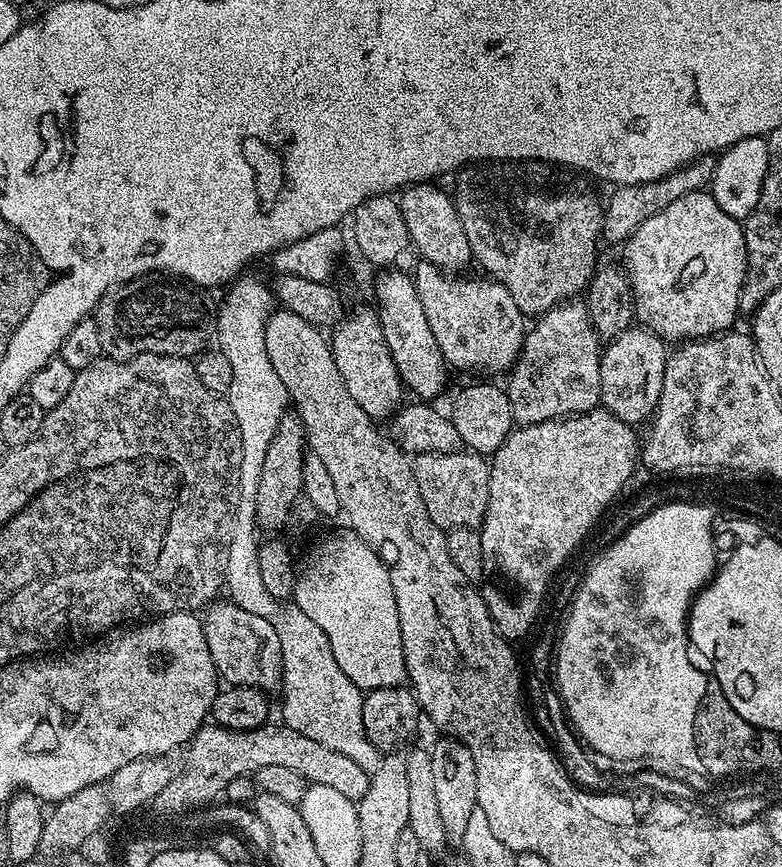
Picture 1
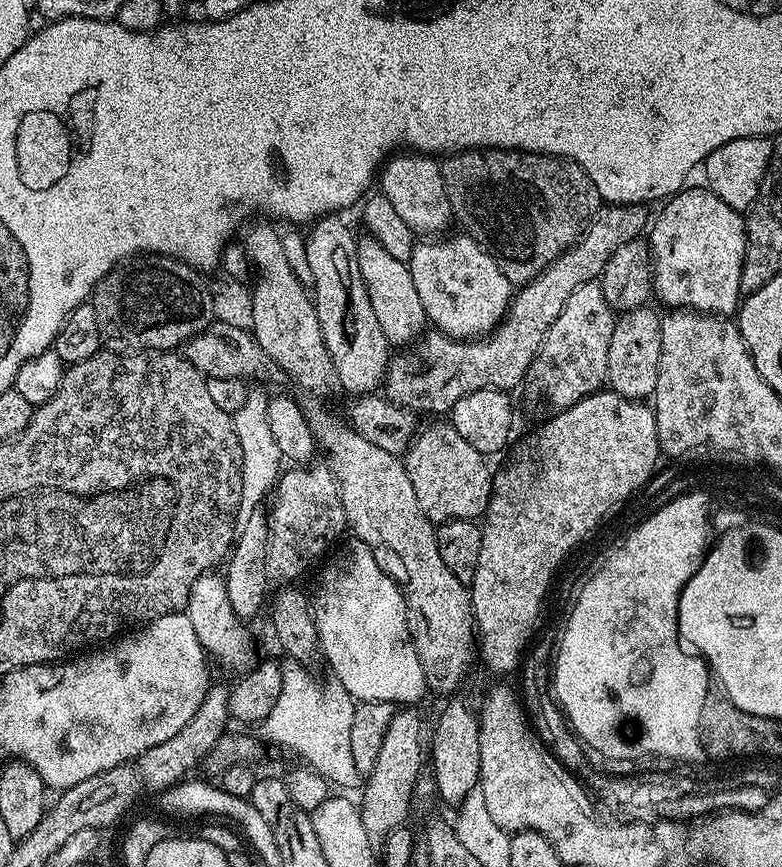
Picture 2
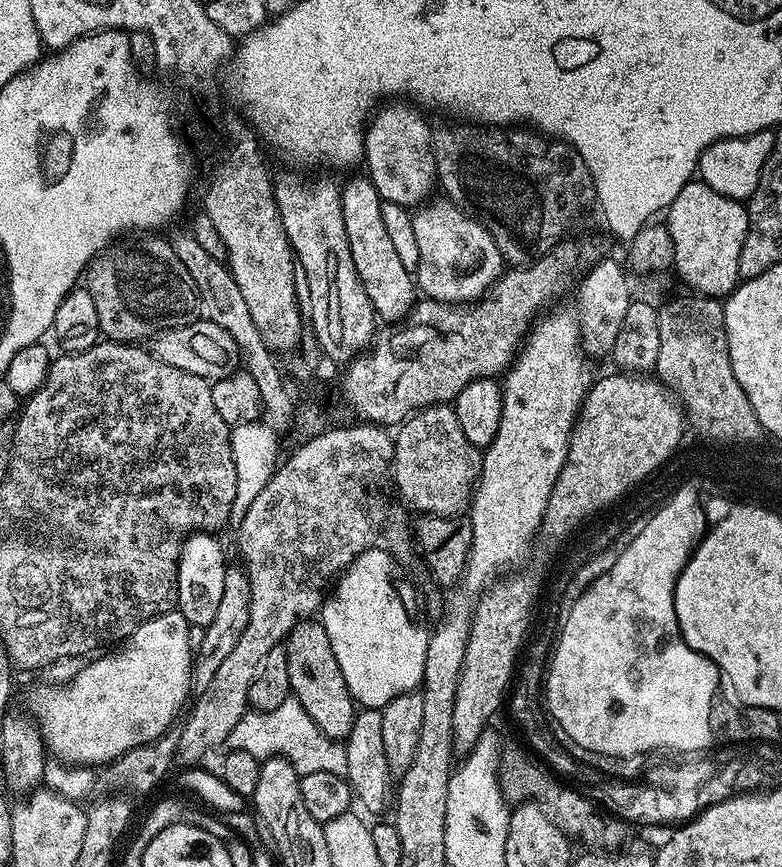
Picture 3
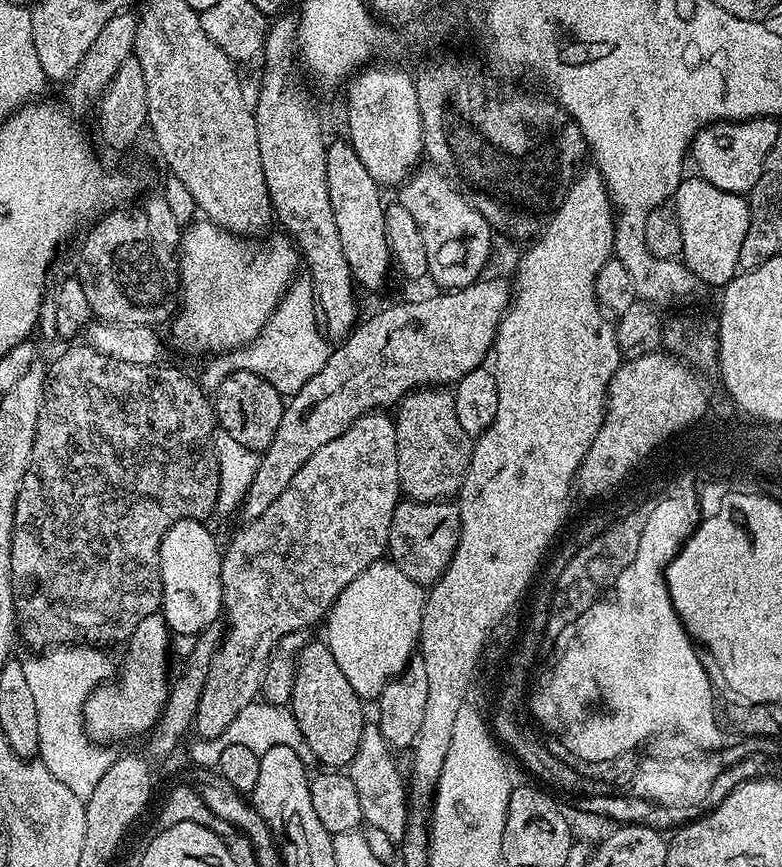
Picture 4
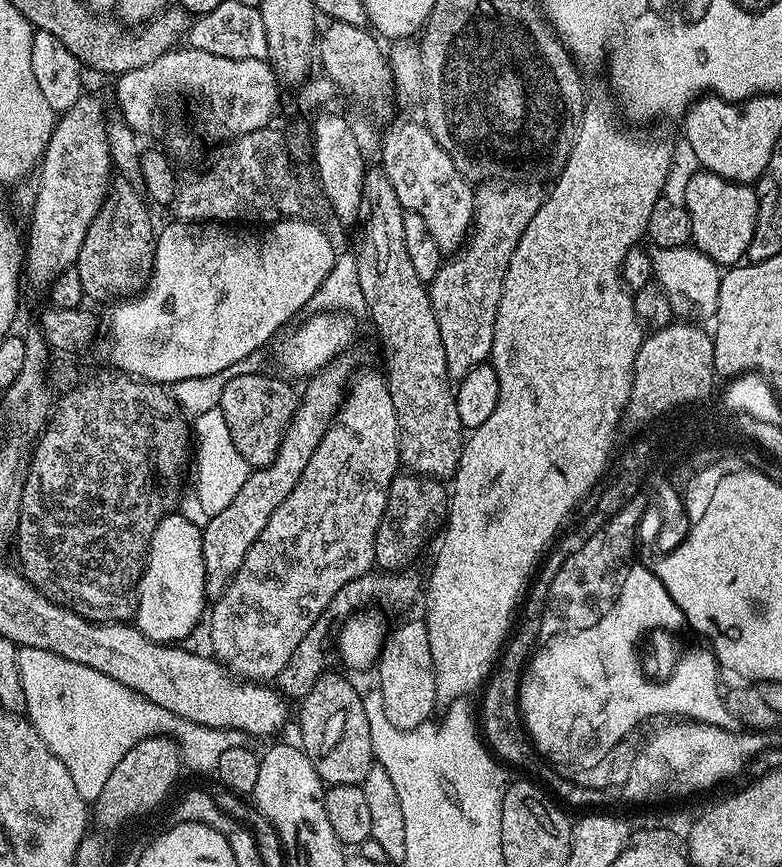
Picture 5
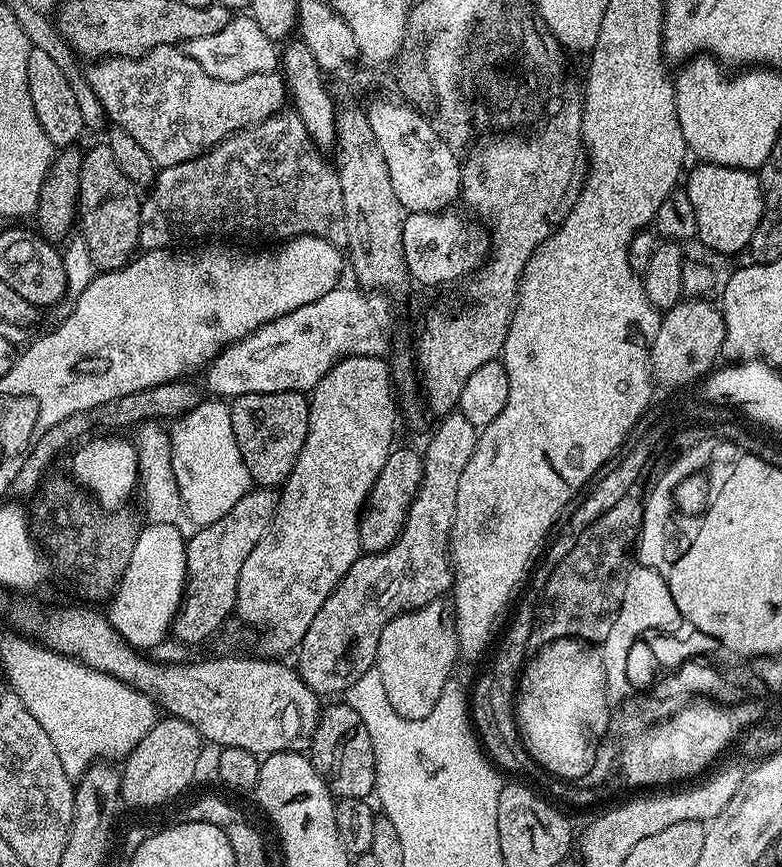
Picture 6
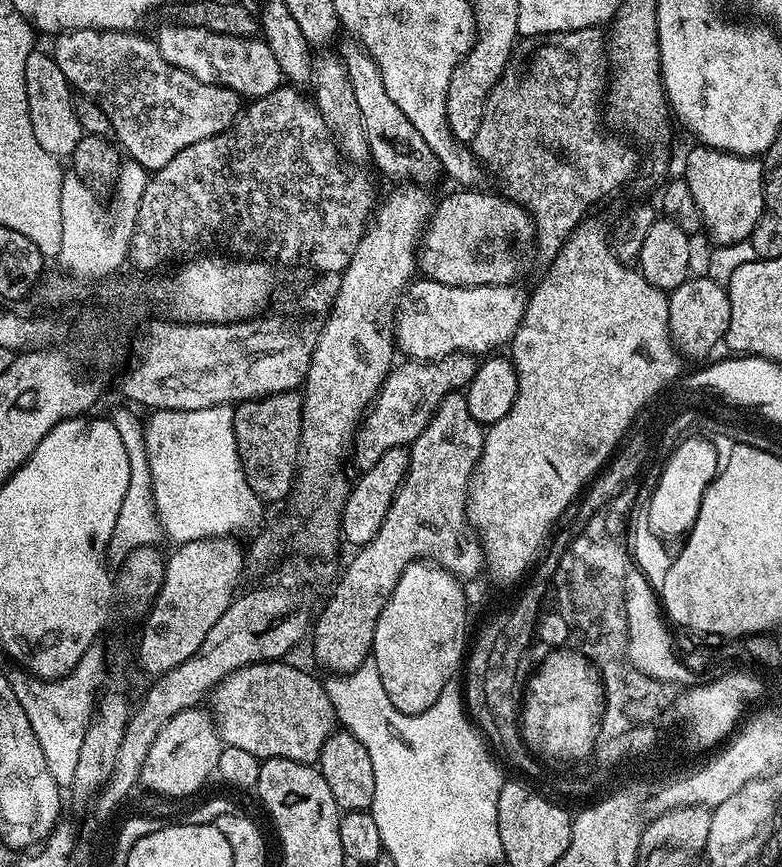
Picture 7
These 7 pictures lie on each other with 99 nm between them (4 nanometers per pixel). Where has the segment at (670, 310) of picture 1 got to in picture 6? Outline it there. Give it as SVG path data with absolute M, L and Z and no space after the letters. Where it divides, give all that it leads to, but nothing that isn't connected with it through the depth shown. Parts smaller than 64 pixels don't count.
M717 164L695 165L697 168L692 173L687 173L686 191L690 202L694 205L694 218L698 218L698 230L696 231L699 243L704 243L712 252L725 252L732 256L749 247L754 238L754 230L758 230L758 222L762 218L764 209L764 194L760 190L760 177L755 171L746 168L731 168L730 166L718 166Z

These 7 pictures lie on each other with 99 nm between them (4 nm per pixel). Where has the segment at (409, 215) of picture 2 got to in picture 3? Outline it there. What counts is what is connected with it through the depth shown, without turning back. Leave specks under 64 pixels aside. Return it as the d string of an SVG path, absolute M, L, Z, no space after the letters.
M388 102L367 121L364 130L362 164L368 167L368 179L378 190L381 201L401 204L409 210L425 203L433 195L432 187L435 189L438 184L432 153L434 128L424 121L423 115L425 113L411 103Z

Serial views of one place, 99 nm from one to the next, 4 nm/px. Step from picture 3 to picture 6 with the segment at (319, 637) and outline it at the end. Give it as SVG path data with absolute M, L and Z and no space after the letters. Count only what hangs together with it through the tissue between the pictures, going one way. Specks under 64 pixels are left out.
M347 702L332 704L329 708L327 705L321 711L320 721L312 735L310 759L333 797L363 800L373 795L376 787L374 746L366 726L362 726L362 718L358 718Z

